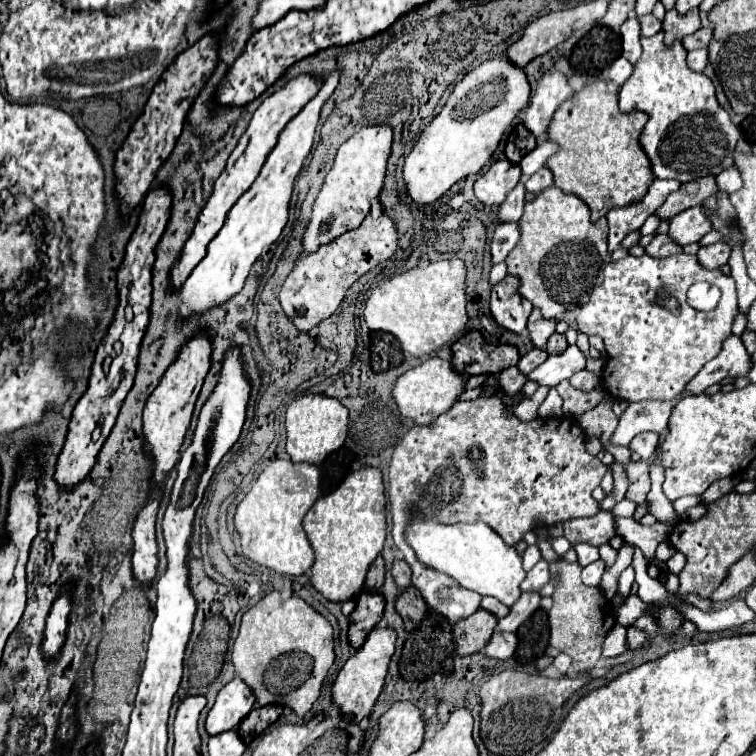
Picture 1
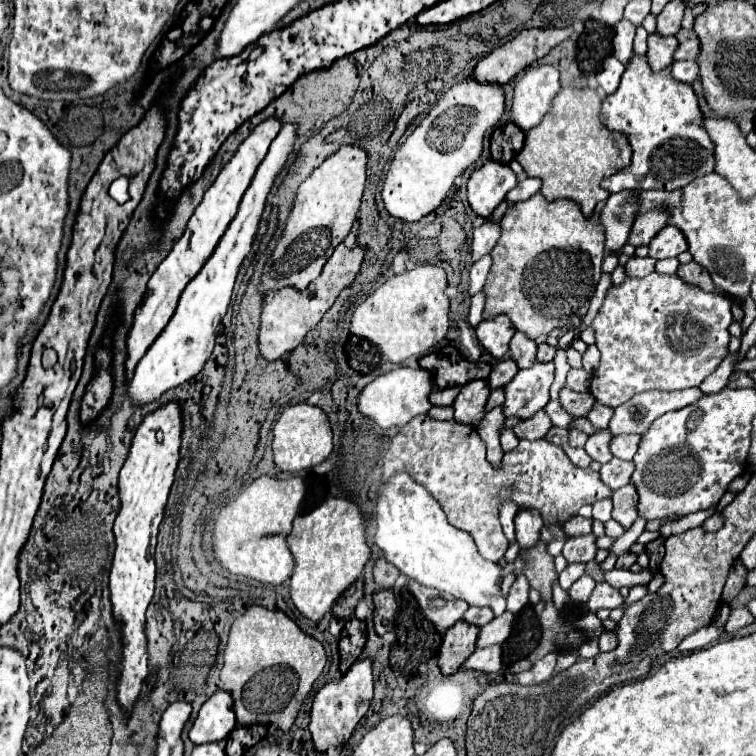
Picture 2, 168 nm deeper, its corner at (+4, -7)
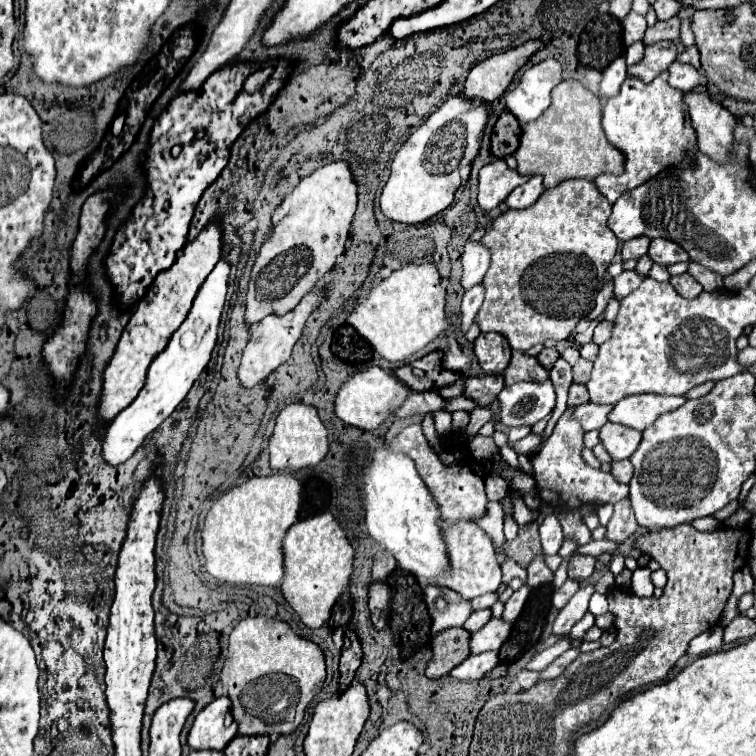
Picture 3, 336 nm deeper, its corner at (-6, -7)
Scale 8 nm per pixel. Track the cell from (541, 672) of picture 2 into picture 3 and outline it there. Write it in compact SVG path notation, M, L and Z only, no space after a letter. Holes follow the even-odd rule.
M522 670L518 676L516 676L516 680L522 684L522 688L526 690L526 688L530 688L530 686L534 686L538 680L540 680L540 672L532 672L532 670Z

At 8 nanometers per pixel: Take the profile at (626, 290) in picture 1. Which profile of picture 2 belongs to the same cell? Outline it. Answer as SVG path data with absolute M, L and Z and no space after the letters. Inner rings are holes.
M652 272L646 278L626 278L622 286L612 286L608 290L604 304L592 322L600 364L592 372L590 394L596 402L616 408L644 390L684 390L698 386L726 358L730 324L730 302L718 292L708 294L696 286L690 288L676 274L662 276Z

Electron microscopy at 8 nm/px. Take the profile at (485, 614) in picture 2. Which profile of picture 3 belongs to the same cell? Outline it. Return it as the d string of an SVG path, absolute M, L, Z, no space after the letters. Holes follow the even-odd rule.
M490 608L476 610L476 612L466 620L464 628L466 628L468 632L476 632L476 630L480 630L480 628L490 620L490 618L492 618L492 610L490 610Z

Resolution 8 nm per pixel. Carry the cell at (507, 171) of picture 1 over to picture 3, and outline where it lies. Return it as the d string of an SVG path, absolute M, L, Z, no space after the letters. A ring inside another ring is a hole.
M494 160L490 162L488 166L484 166L480 170L480 184L478 184L478 204L484 212L490 212L494 210L500 202L504 202L508 198L508 194L516 188L516 186L522 186L524 182L528 180L528 176L522 176L518 174L516 170L510 170L508 164L504 160Z

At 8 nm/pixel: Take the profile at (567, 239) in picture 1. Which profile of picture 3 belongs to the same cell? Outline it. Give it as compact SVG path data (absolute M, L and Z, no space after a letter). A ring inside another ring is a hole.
M566 180L566 182L558 184L552 190L546 190L540 196L540 200L536 204L532 204L530 208L526 208L526 210L506 210L504 214L500 214L494 220L494 226L490 228L490 232L486 232L486 236L482 238L482 242L492 250L492 264L490 264L490 268L488 268L484 280L482 280L482 284L486 288L486 296L484 296L482 308L480 308L478 316L476 316L476 322L480 324L480 330L482 332L500 332L500 334L504 334L504 338L510 342L510 346L514 350L528 350L528 348L532 348L536 344L544 344L546 340L556 340L556 342L566 340L574 332L574 328L580 322L580 318L588 316L594 310L596 294L604 286L604 274L606 274L606 270L608 270L608 266L610 266L610 262L612 262L612 258L614 258L614 254L618 250L616 234L606 224L606 220L610 216L610 208L612 208L612 204L598 192L598 188L590 180Z

